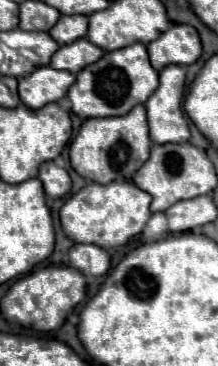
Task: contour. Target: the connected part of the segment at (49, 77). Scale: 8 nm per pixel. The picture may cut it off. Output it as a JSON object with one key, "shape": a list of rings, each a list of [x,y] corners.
{"shape":[[[41,66],[33,74],[19,78],[19,98],[25,106],[37,110],[49,102],[59,102],[65,98],[73,82],[75,74],[69,74],[67,70],[53,70],[51,66]]]}

